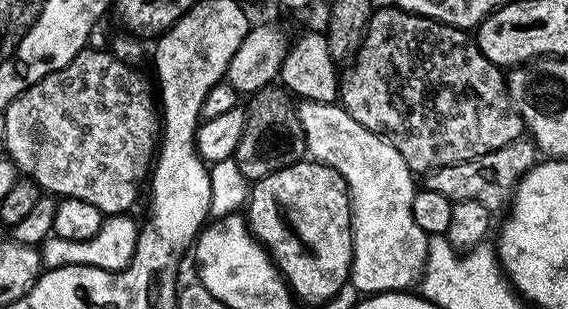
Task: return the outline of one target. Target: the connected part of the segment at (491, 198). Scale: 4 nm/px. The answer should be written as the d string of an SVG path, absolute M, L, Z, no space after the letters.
M521 137L497 151L486 153L482 157L474 157L470 161L458 161L454 165L436 167L427 172L422 179L425 191L442 193L452 203L458 201L478 201L478 205L486 205L489 212L496 213L500 206L511 200L516 185L521 177L538 162L536 144L531 138Z

